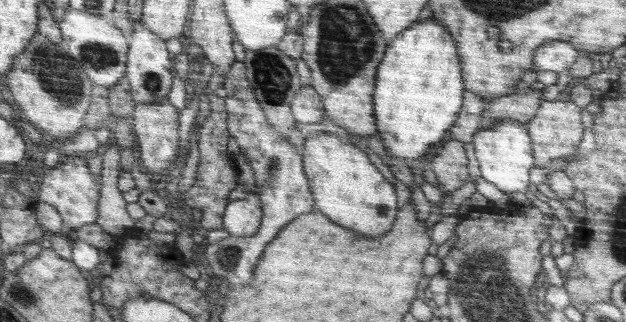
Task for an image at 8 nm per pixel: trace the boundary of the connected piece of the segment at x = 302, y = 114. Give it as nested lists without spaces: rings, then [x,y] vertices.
[[[301,84],[290,107],[296,122],[315,124],[326,121],[324,101],[321,100],[320,93],[312,88],[312,84]]]

